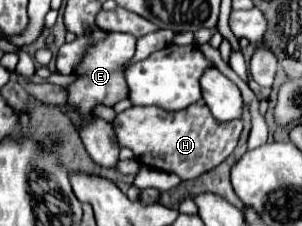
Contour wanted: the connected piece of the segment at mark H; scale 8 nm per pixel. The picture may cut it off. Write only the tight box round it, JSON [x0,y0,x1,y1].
[113,101,243,181]

